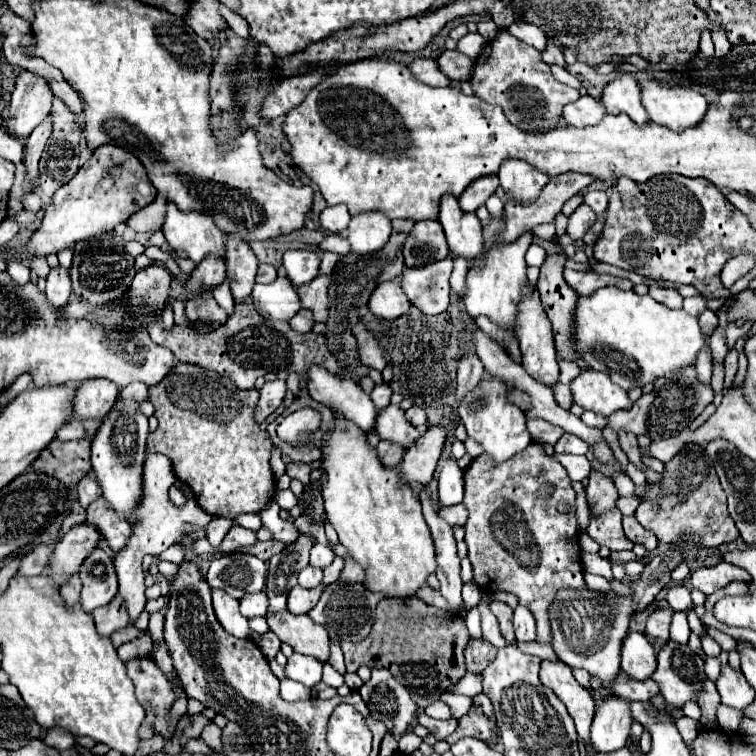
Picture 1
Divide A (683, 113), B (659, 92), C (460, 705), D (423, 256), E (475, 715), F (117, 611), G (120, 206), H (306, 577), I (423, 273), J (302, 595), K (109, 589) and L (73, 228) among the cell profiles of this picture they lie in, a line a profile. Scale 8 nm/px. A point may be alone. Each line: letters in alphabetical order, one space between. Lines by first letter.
A B
C
D
E
F
G L
H
I
J
K

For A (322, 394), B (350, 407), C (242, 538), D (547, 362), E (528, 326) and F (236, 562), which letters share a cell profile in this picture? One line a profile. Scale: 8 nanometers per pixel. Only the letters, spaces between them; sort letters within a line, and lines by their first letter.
A B
C
D E
F

